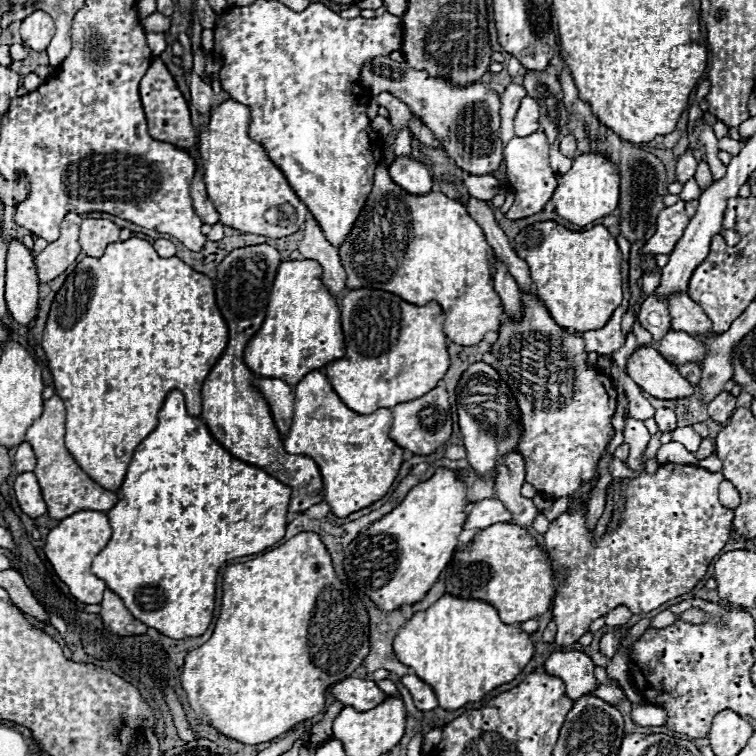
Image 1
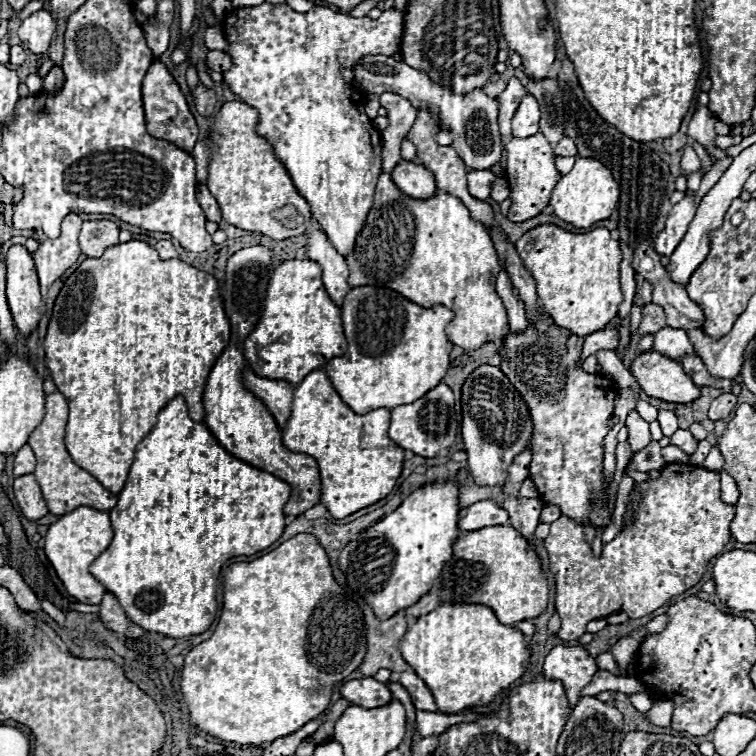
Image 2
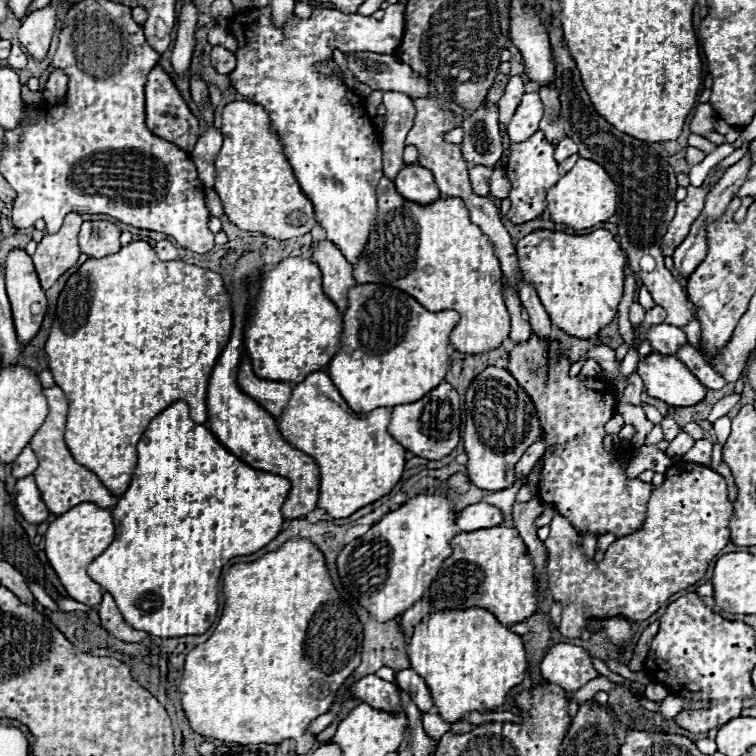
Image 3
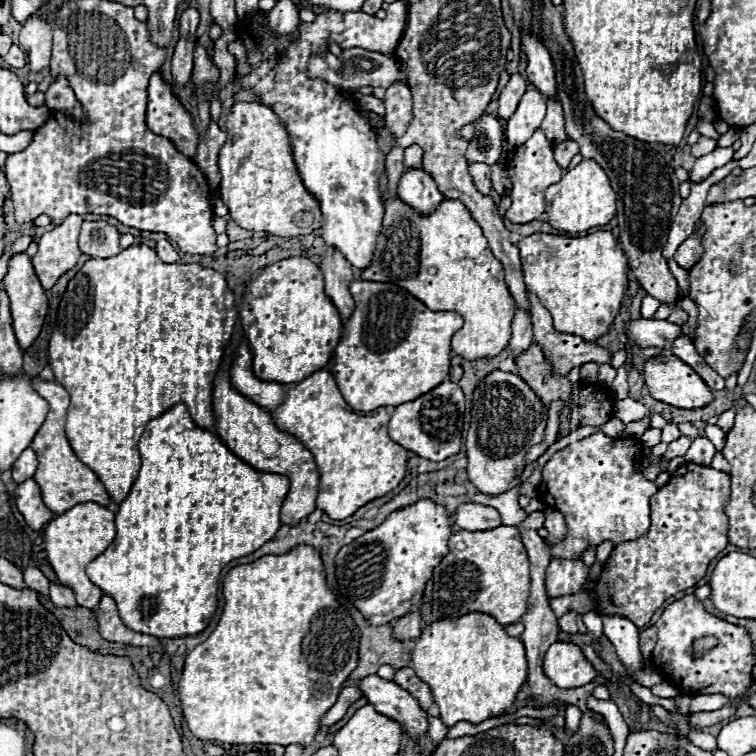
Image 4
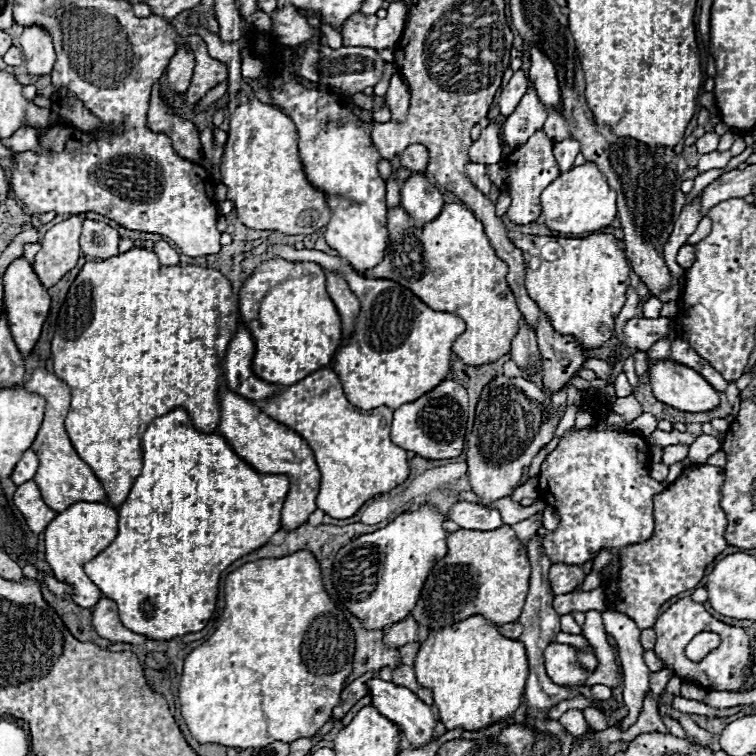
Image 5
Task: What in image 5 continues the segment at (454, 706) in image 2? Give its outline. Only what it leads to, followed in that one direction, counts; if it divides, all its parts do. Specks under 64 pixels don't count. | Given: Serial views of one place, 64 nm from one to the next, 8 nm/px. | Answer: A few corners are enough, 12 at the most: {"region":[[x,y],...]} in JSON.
{"region":[[484,616],[430,632],[414,662],[446,730],[510,718],[526,650]]}

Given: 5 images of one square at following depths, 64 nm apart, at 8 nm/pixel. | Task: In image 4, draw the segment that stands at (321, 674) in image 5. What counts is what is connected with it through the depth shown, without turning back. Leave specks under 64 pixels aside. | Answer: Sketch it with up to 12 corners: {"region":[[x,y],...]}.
{"region":[[302,544],[224,578],[190,732],[304,744],[358,632]]}

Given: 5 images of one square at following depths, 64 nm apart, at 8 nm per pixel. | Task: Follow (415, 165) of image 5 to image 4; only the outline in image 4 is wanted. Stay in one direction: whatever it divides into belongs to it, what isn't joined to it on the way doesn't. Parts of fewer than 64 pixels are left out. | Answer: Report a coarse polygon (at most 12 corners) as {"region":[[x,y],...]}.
{"region":[[420,146],[404,150],[406,168],[422,168],[424,150]]}

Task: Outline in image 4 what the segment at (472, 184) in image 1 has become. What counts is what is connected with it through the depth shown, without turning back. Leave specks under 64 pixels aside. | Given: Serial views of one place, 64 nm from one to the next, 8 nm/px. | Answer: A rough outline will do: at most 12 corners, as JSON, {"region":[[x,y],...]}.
{"region":[[482,162],[470,164],[470,176],[476,188],[488,194],[490,166]]}

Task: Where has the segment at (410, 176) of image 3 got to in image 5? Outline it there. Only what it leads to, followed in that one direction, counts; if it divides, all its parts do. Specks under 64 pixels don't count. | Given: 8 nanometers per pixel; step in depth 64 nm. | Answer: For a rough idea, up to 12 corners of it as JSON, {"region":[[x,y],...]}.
{"region":[[424,174],[402,184],[400,200],[416,228],[432,222],[444,196]]}

